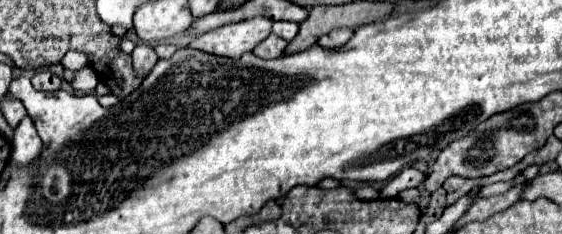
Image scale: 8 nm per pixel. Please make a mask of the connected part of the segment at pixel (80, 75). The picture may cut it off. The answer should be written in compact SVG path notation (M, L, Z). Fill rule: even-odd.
M85 67L85 69L81 69L81 71L77 71L77 79L73 79L73 89L77 89L77 91L85 91L85 93L91 93L91 91L95 91L95 87L93 87L93 75L95 75L95 71L91 69L91 67Z

